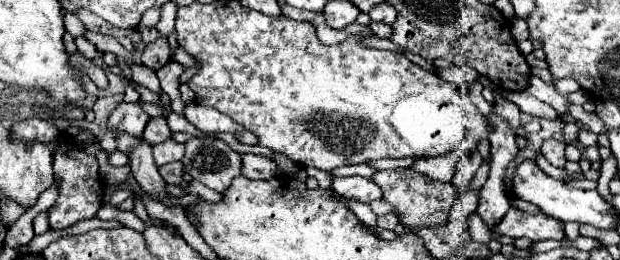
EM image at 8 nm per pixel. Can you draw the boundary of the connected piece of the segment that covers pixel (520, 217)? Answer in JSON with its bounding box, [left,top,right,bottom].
[493,209,565,241]

